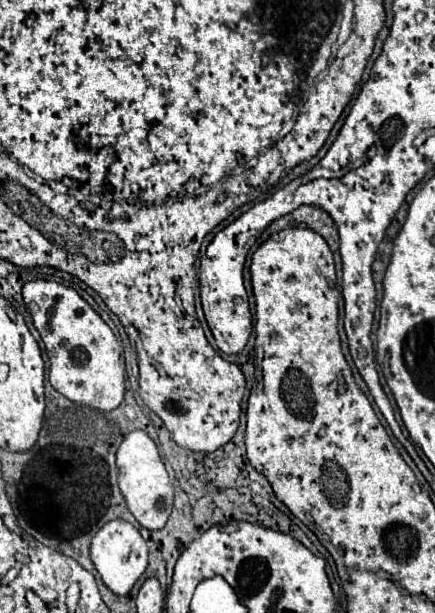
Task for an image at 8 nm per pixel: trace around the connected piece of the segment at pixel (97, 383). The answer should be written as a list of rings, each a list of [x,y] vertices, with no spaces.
[[[30,281],[22,289],[24,301],[30,301],[30,313],[36,331],[40,333],[46,353],[50,359],[50,373],[48,379],[56,391],[60,391],[70,401],[80,405],[88,405],[100,411],[112,411],[124,401],[126,393],[126,369],[124,359],[120,355],[120,345],[112,333],[112,329],[100,319],[100,315],[70,287],[50,281]]]

